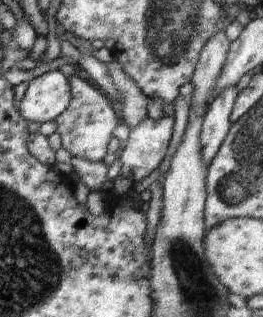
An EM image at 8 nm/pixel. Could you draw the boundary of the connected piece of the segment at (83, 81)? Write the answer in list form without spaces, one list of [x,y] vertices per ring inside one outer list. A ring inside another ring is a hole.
[[[83,74],[68,77],[71,91],[69,106],[54,121],[56,132],[61,137],[62,147],[72,157],[88,161],[103,161],[113,129],[122,122],[114,102],[108,98],[92,80]]]

